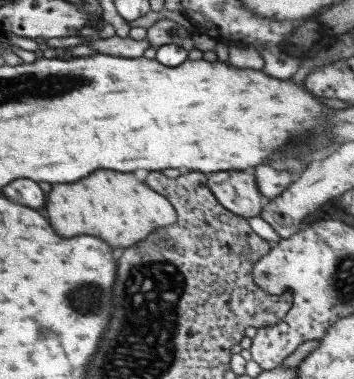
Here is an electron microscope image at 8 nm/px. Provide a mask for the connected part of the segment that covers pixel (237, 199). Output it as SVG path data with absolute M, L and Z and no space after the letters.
M243 170L232 171L219 171L213 172L213 177L208 179L208 186L211 194L217 199L217 202L221 203L235 215L239 215L244 218L259 216L263 209L263 203L261 203L261 195L259 194L257 184L255 184L255 177L244 173Z

